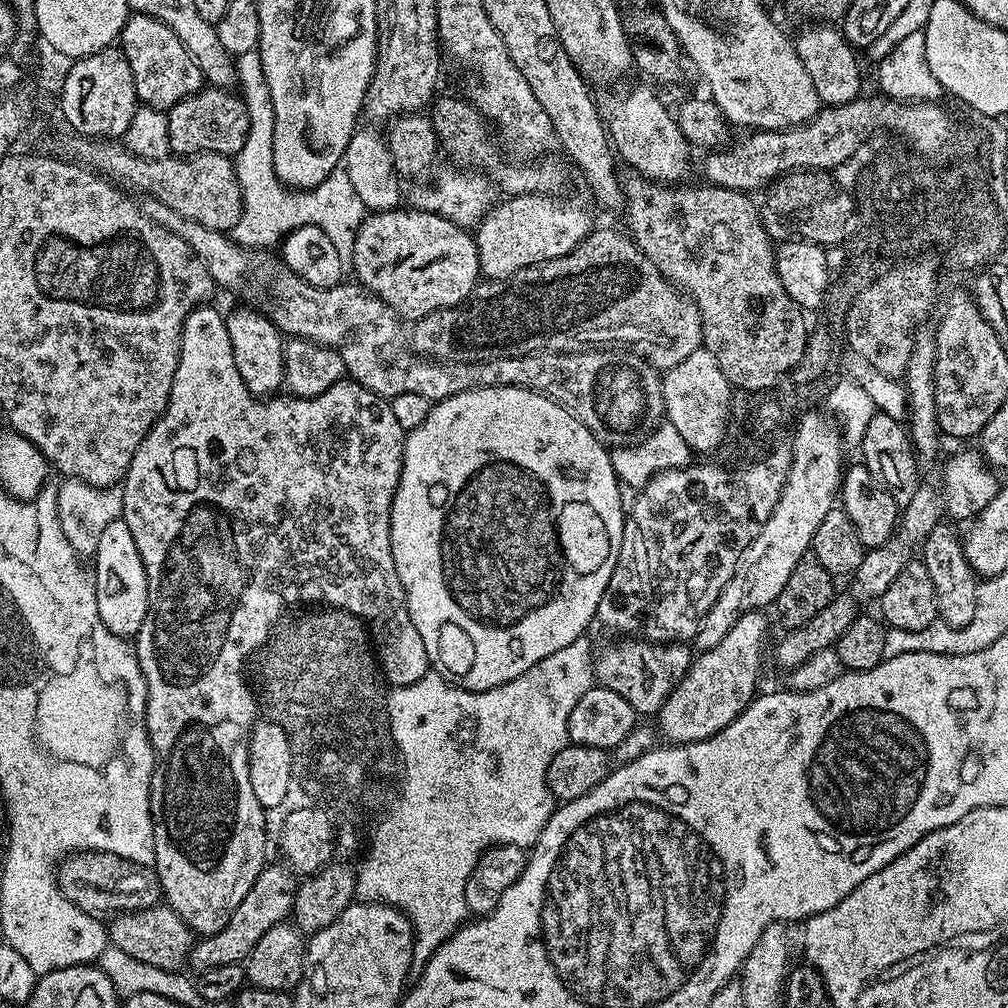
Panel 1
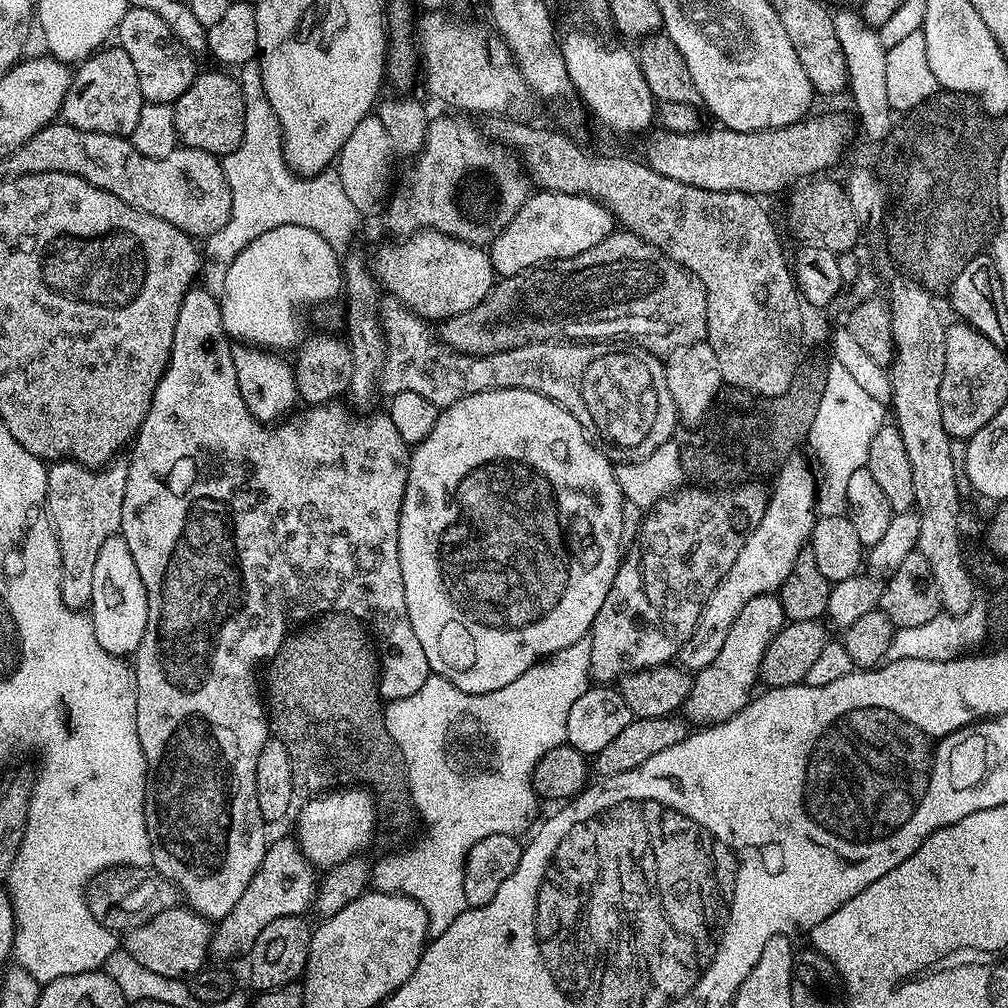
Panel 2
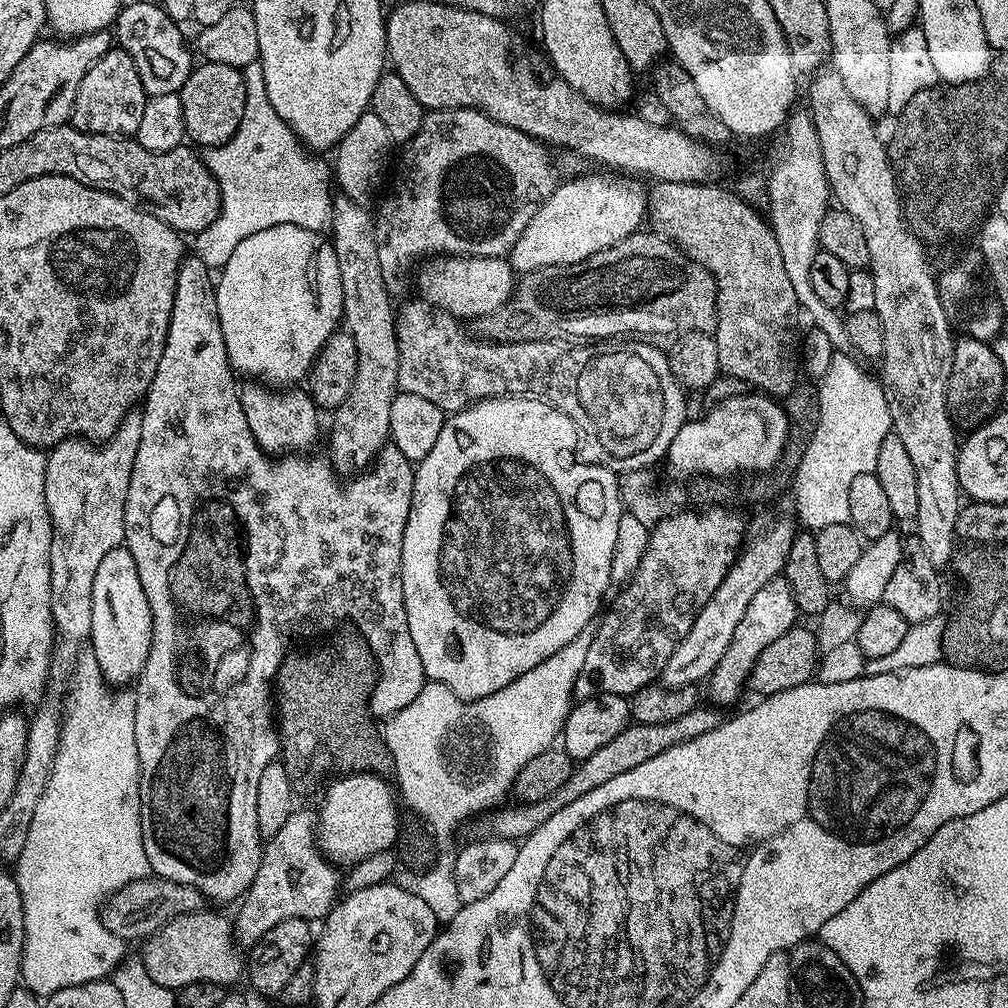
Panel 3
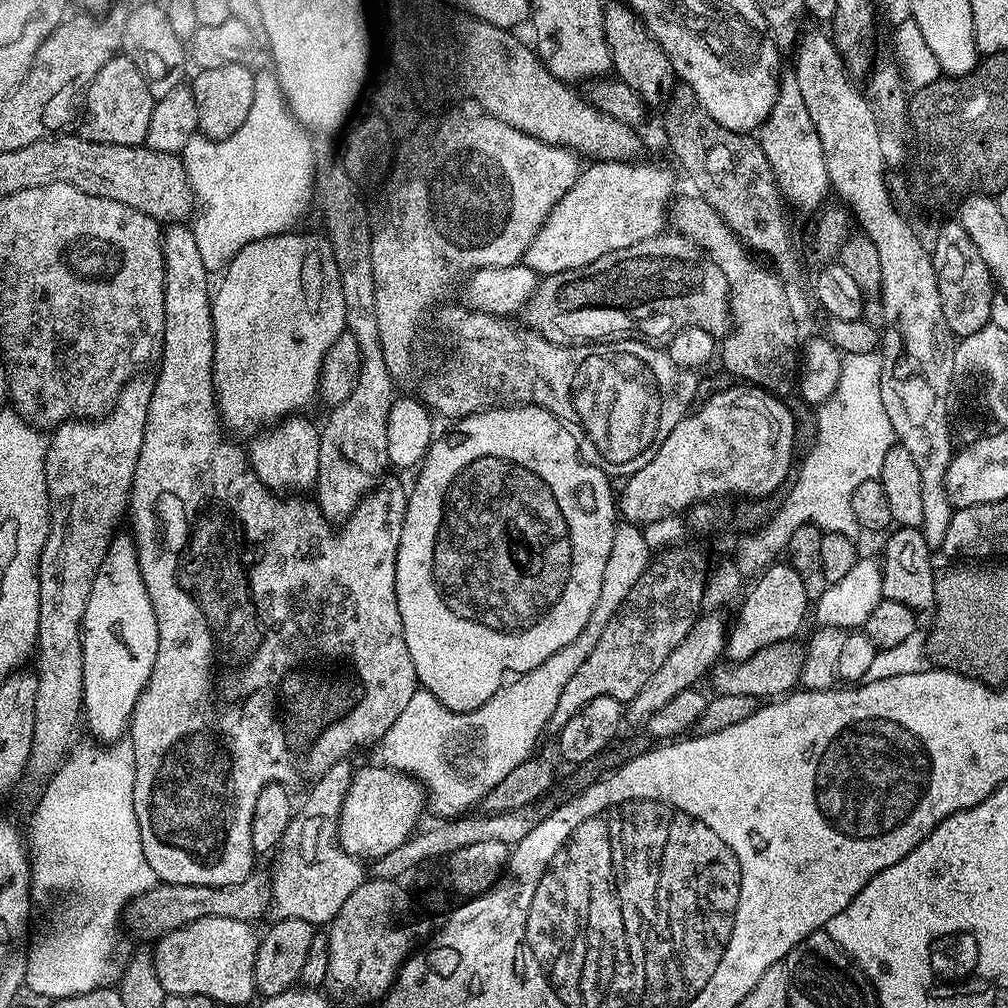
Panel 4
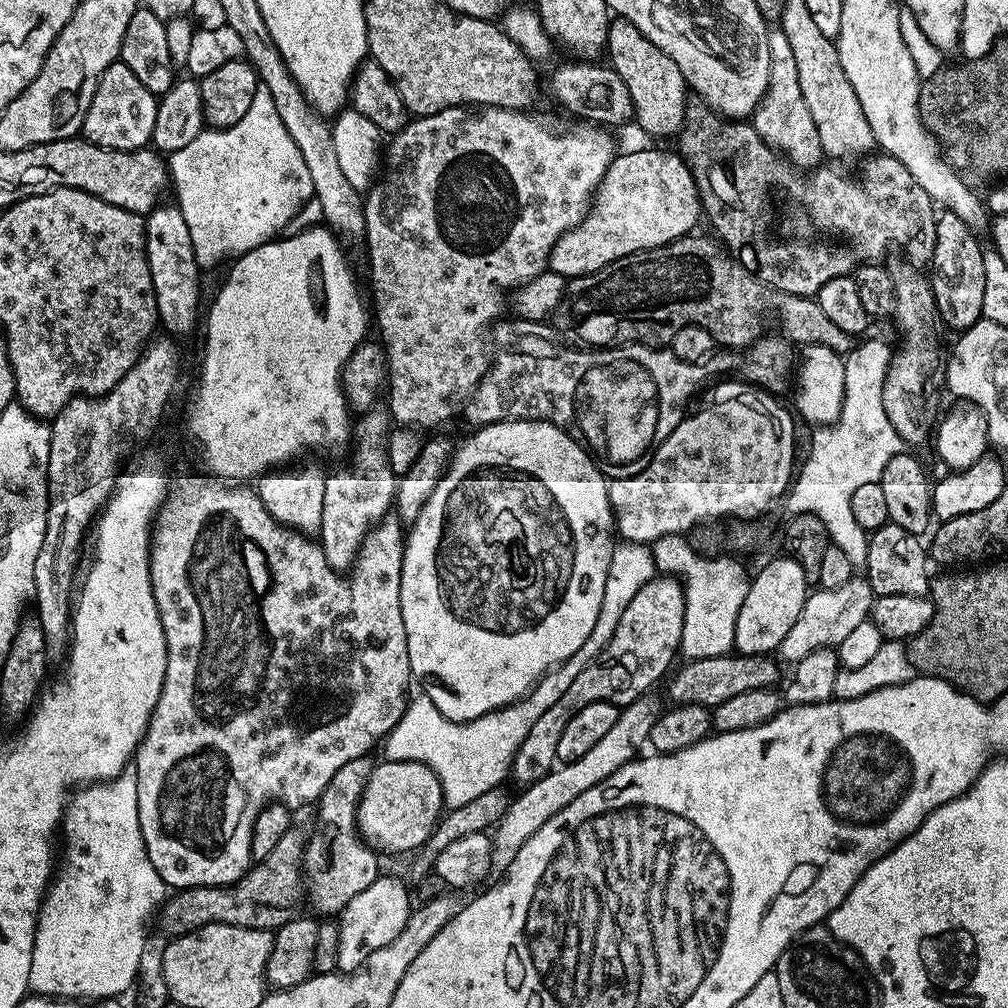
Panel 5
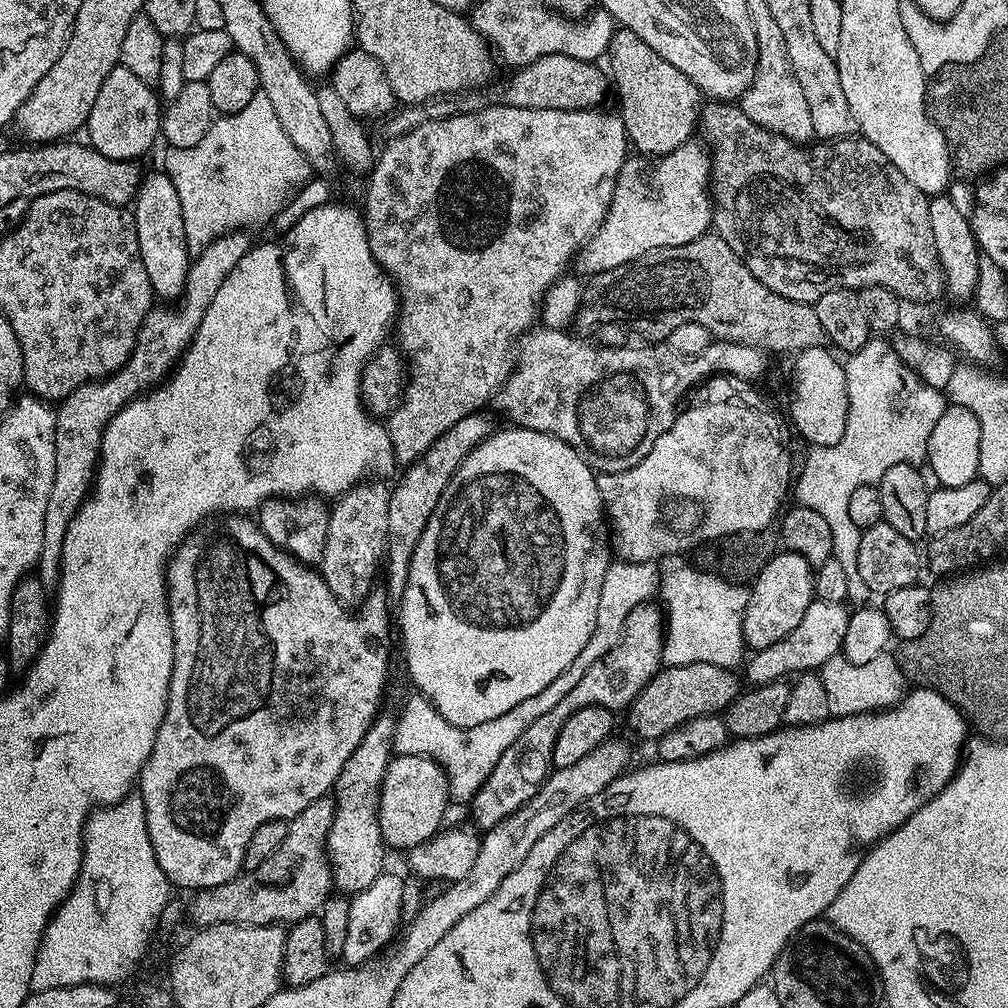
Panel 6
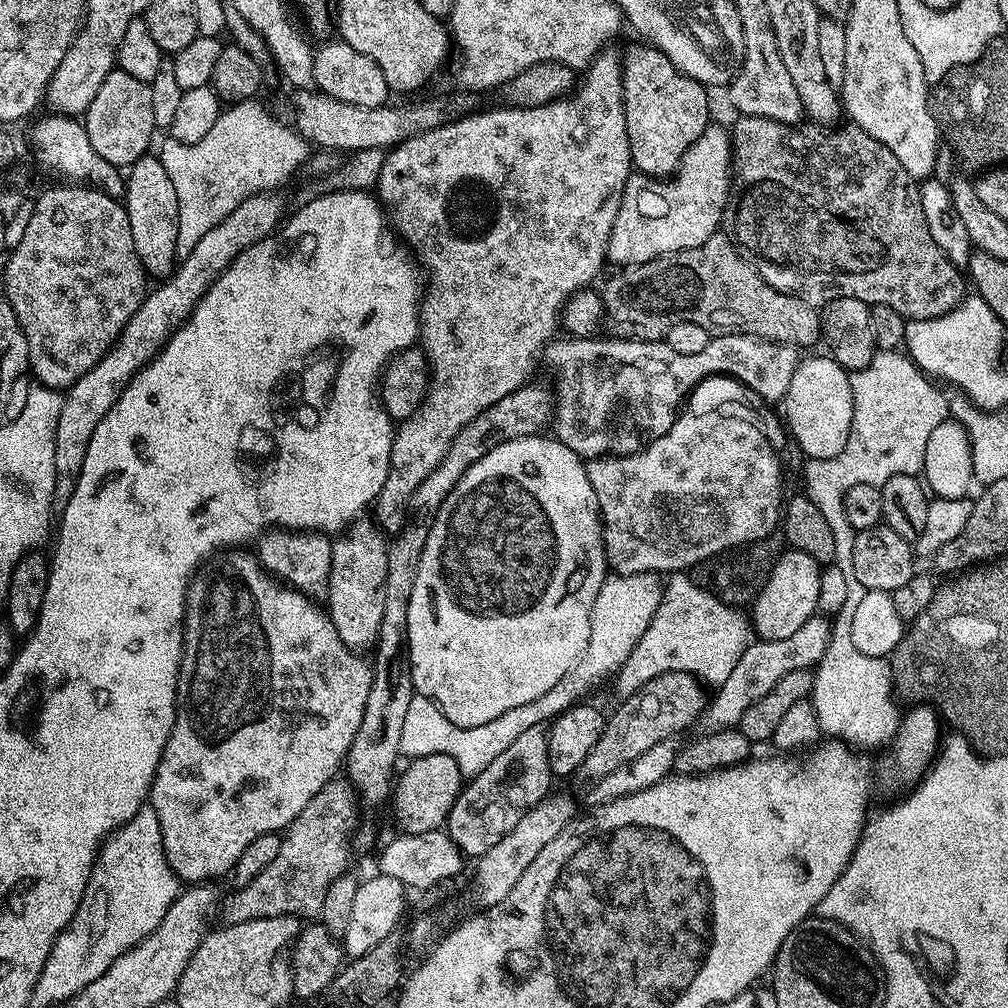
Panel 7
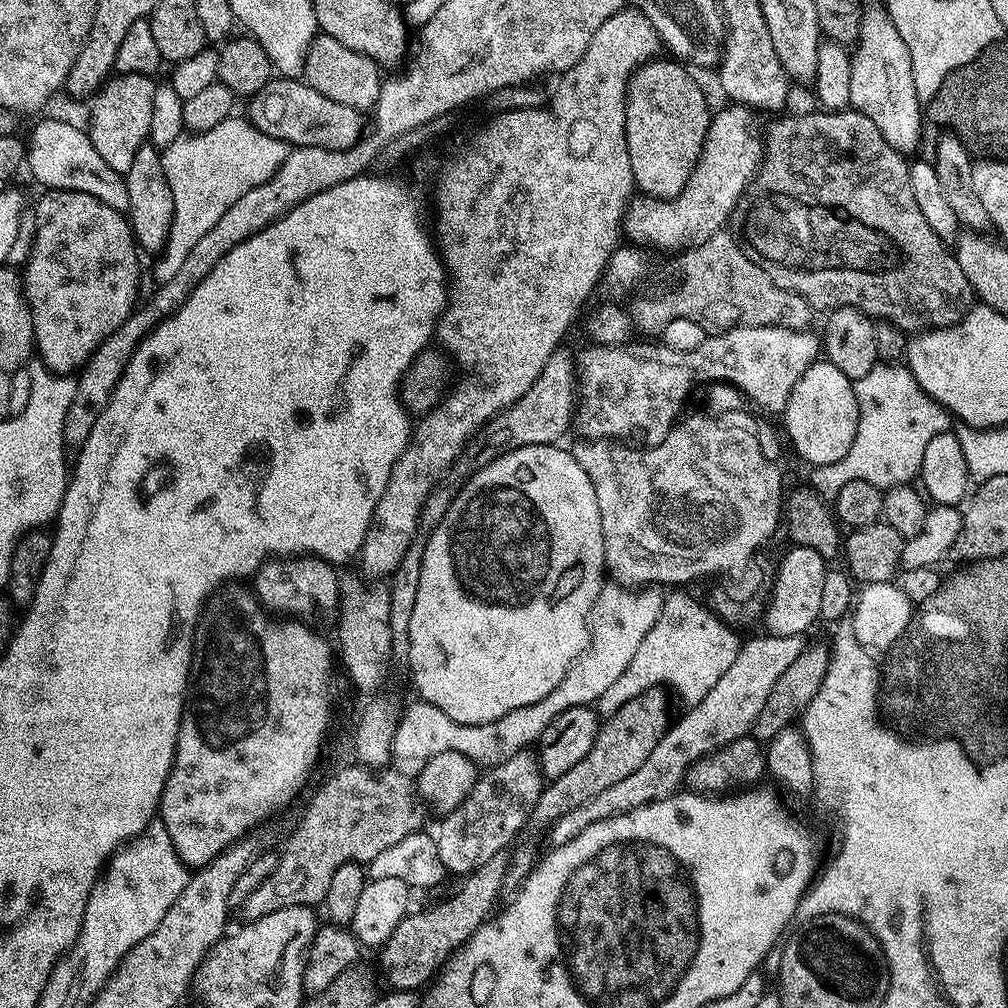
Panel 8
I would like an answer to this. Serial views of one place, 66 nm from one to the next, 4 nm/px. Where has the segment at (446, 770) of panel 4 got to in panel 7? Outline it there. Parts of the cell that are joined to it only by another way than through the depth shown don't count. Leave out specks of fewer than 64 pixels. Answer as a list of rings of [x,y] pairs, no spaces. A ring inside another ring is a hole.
[[[639,572],[625,576],[605,575],[590,614],[590,642],[580,661],[565,674],[562,682],[558,682],[551,690],[546,690],[542,698],[534,698],[534,702],[526,702],[526,706],[514,706],[514,710],[498,714],[494,722],[482,722],[482,726],[463,728],[452,724],[450,718],[440,712],[434,701],[413,694],[402,726],[401,753],[408,758],[446,754],[454,758],[454,762],[458,762],[461,777],[477,776],[482,770],[486,770],[486,766],[490,766],[490,762],[494,762],[494,758],[498,758],[498,754],[502,754],[502,750],[507,750],[514,743],[514,738],[519,738],[525,730],[541,727],[545,722],[565,712],[571,705],[583,701],[587,697],[584,695],[607,672],[615,674],[620,671],[642,634],[646,634],[662,602],[664,586],[665,581],[655,572]]]

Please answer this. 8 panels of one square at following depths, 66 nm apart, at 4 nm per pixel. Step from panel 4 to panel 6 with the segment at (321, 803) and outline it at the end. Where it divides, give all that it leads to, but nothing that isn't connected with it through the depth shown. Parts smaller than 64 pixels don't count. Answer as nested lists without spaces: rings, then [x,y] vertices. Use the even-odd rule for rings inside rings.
[[[380,714],[373,721],[369,732],[362,738],[361,745],[354,750],[349,760],[342,766],[334,785],[334,803],[336,813],[328,831],[328,862],[332,865],[332,879],[335,887],[344,894],[355,894],[366,890],[374,878],[383,876],[386,871],[384,852],[386,845],[380,829],[380,791],[388,773],[388,764],[392,761],[394,734],[396,733],[397,717]]]

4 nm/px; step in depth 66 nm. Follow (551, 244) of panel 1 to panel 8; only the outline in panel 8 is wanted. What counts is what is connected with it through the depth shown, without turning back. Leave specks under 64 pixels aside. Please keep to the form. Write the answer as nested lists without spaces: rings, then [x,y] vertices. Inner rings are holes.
[[[733,103],[727,107],[713,115],[704,149],[682,194],[673,200],[655,200],[652,196],[640,194],[628,205],[622,232],[627,239],[628,236],[632,239],[629,241],[633,245],[680,250],[708,240],[731,221],[740,196],[760,171],[760,163],[764,160],[764,141],[762,124],[760,128],[753,109]]]

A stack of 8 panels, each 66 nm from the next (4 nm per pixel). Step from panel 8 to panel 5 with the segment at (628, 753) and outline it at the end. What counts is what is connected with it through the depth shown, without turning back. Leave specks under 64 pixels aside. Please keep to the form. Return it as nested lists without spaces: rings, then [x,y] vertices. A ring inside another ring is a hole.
[[[729,654],[701,660],[689,660],[681,663],[681,668],[677,667],[671,673],[670,679],[667,681],[667,684],[669,683],[668,696],[672,699],[673,705],[700,704],[709,710],[717,708],[722,702],[734,698],[734,694],[742,694],[746,690],[773,687],[777,683],[775,680],[780,676],[779,666],[781,667],[781,665],[772,659],[773,657],[768,654],[763,656]]]

